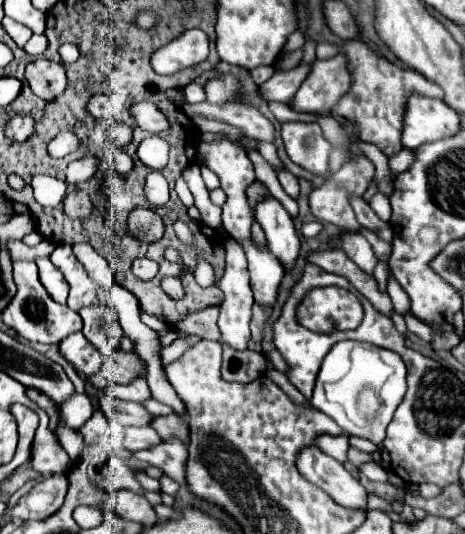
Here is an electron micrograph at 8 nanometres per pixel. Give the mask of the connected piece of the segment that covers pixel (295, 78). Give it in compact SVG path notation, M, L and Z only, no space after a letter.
M300 64L292 70L276 70L270 80L258 86L258 96L266 102L272 102L272 100L288 102L294 96L294 92L300 88L300 84L304 82L308 70L310 70L308 64Z

